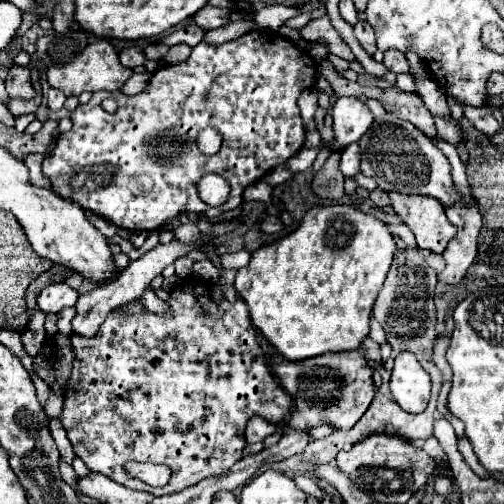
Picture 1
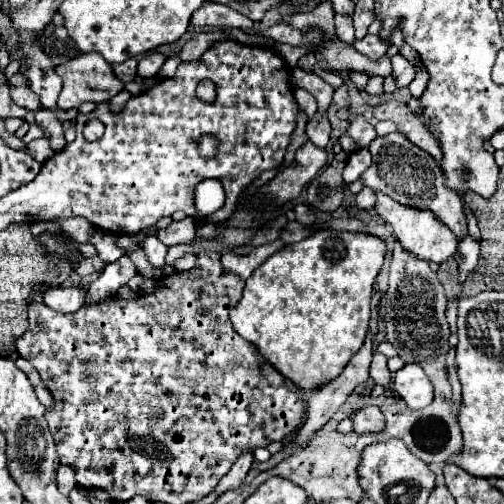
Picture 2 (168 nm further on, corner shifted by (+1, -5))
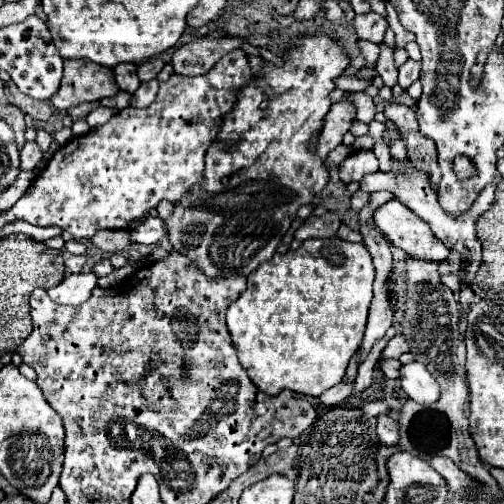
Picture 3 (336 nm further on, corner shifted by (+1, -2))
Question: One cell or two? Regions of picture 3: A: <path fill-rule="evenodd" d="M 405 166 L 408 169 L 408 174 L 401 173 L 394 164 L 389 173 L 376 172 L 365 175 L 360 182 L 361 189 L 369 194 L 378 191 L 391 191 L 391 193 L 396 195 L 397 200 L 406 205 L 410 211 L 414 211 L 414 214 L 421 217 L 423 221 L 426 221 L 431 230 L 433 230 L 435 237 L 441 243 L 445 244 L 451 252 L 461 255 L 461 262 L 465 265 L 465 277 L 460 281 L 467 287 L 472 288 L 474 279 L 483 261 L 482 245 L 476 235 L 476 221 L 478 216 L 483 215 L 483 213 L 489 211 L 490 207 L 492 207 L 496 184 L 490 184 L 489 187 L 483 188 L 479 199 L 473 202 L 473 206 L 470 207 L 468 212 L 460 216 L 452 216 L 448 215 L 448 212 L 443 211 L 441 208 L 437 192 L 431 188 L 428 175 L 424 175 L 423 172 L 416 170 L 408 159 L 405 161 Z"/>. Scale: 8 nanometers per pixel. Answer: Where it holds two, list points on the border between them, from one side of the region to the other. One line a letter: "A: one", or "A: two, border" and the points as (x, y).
A: one

